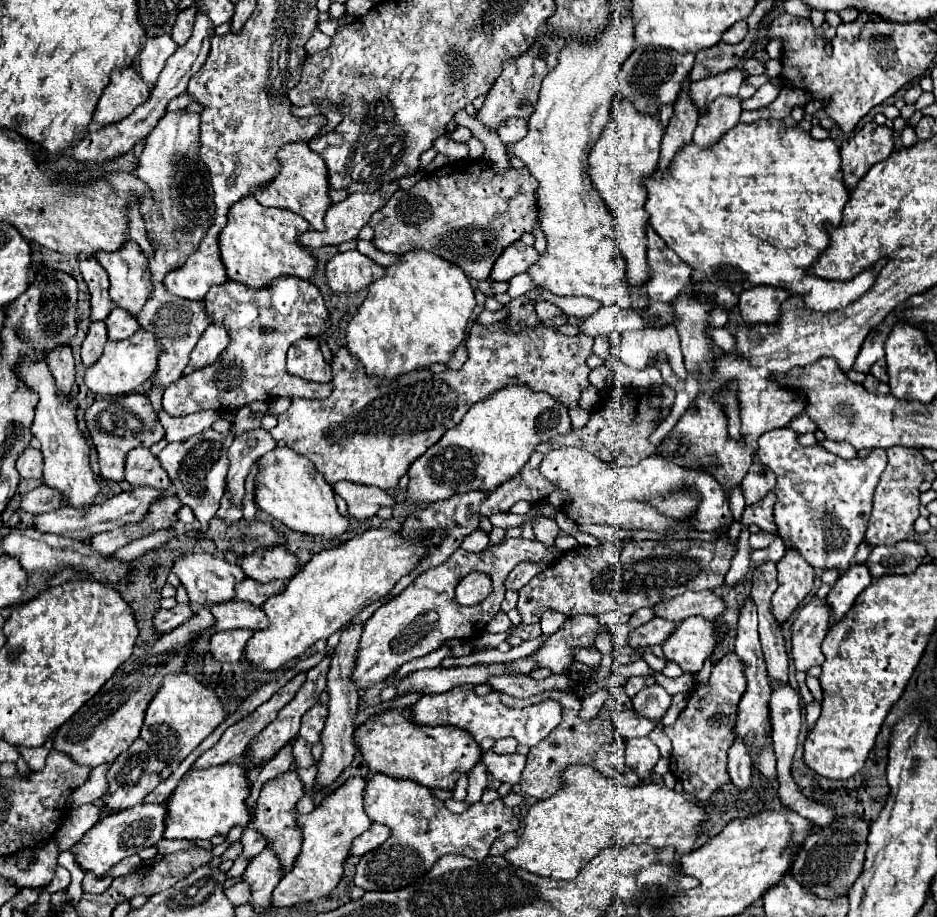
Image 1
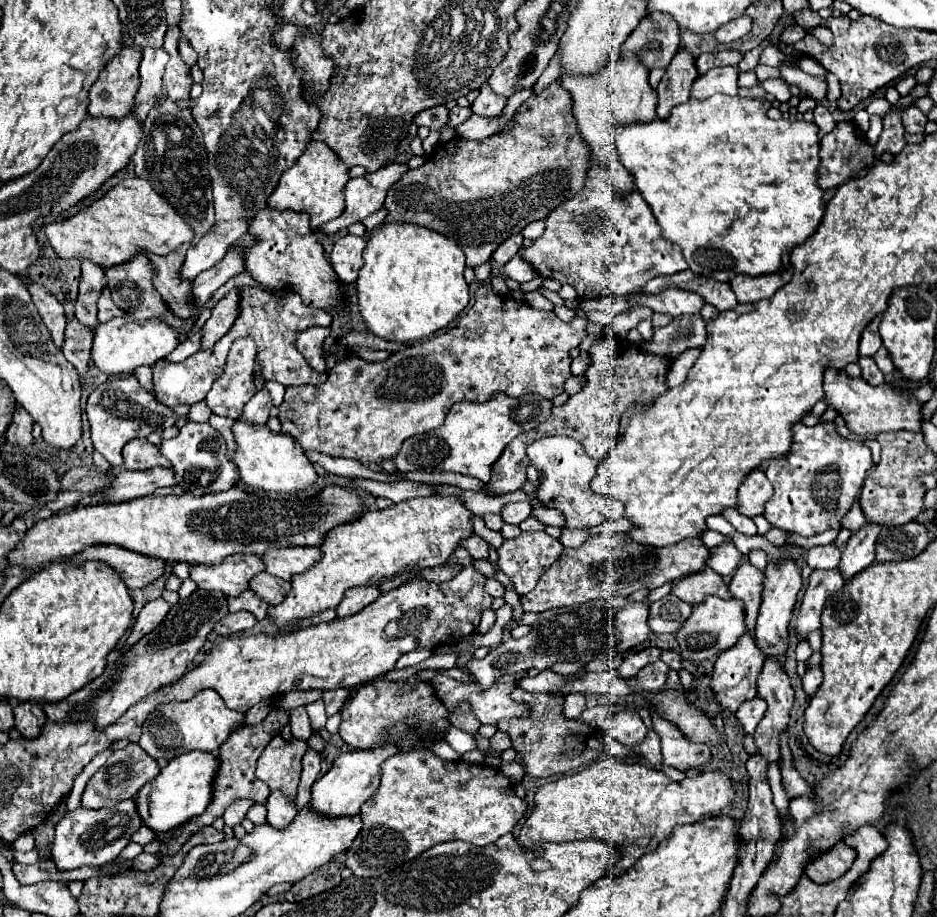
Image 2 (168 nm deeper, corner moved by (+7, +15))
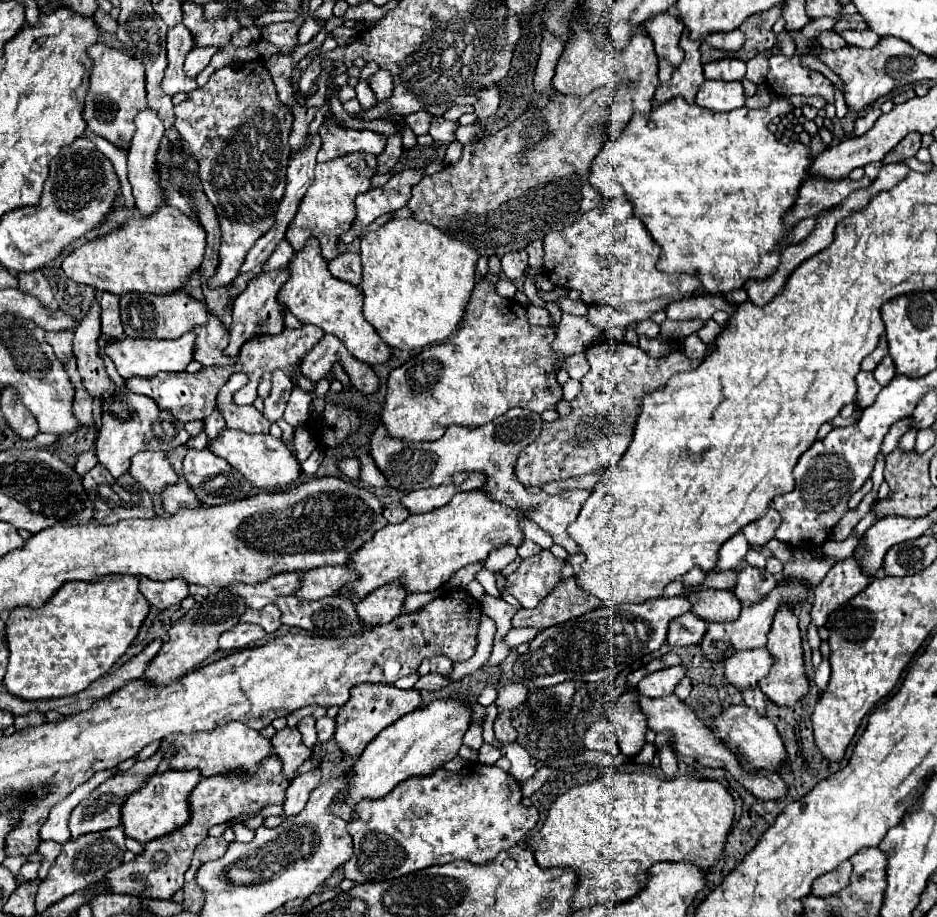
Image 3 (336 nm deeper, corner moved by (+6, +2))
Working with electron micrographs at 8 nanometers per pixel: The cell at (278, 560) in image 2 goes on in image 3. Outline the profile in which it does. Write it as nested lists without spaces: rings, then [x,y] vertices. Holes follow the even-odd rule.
[[[320,566],[316,570],[300,572],[300,590],[296,590],[296,598],[300,600],[318,600],[330,594],[336,594],[346,582],[356,580],[356,574],[346,566]]]

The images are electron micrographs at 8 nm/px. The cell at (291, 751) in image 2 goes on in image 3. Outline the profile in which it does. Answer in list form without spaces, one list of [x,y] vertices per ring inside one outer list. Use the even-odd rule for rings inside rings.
[[[284,728],[284,730],[278,730],[272,738],[272,746],[276,750],[276,754],[280,756],[282,760],[282,774],[284,774],[284,780],[286,782],[292,782],[292,778],[296,778],[296,770],[298,766],[304,764],[304,760],[310,758],[312,750],[306,748],[302,744],[302,738],[300,738],[300,732],[294,728]]]

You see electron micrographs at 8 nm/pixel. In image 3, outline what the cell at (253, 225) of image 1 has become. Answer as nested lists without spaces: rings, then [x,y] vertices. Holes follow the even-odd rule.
[[[308,238],[304,248],[294,252],[286,268],[290,272],[290,278],[278,294],[280,304],[286,306],[286,310],[290,310],[304,324],[314,324],[326,334],[334,334],[348,348],[348,352],[362,362],[382,364],[388,360],[390,348],[376,334],[374,326],[368,324],[362,316],[362,292],[330,274],[328,262],[322,258],[316,238]]]

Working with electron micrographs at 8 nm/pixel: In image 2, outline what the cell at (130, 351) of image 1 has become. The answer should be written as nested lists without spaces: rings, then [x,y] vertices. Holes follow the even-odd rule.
[[[123,315],[119,319],[111,319],[107,323],[97,325],[91,357],[101,371],[109,375],[121,375],[121,373],[131,373],[141,365],[151,367],[155,361],[165,359],[179,343],[181,343],[181,335],[163,319],[135,321],[135,317],[131,315]]]

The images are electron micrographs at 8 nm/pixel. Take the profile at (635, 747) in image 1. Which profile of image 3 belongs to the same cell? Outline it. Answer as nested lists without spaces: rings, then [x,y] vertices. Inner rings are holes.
[[[626,692],[616,700],[614,710],[610,712],[610,720],[618,734],[620,750],[626,756],[636,756],[646,744],[646,718],[638,708],[638,692]]]

